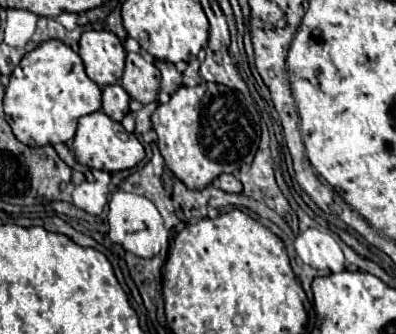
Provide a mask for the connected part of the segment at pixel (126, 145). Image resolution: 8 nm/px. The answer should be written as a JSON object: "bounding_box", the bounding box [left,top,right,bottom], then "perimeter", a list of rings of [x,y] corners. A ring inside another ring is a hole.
{"bounding_box":[73,110,145,172],"perimeter":[[[101,110],[79,118],[79,128],[73,138],[73,152],[75,152],[75,160],[79,164],[89,166],[89,168],[107,170],[107,172],[133,168],[145,158],[145,150],[143,150],[141,142],[135,138],[135,134],[129,134],[127,130],[123,130],[123,126],[119,122],[111,120]]]}

